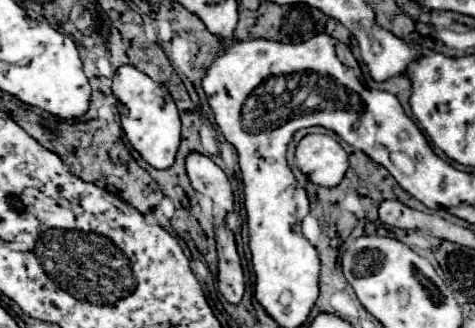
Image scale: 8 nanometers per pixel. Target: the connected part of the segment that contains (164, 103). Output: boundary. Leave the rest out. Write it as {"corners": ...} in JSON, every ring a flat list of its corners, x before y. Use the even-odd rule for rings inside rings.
{"corners":[[121,66,115,72,113,94,117,98,121,124,129,144,141,154,141,158,149,166,157,170,171,168,181,142,181,120,171,94,133,66]]}

